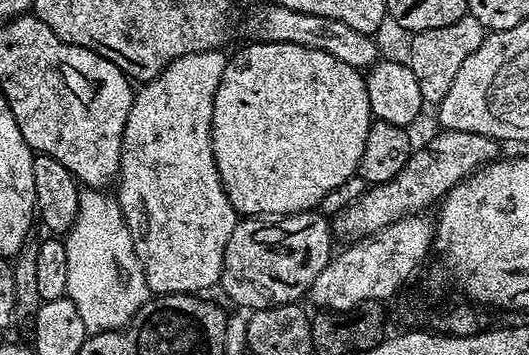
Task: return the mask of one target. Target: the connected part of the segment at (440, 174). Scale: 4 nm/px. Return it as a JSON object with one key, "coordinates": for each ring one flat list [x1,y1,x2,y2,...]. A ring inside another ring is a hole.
{"coordinates":[[438,131,438,136,421,149,410,151,409,160,399,170,396,180,366,187,365,192,355,202,332,217,331,227,338,237,346,236,346,241,356,242,383,230,388,224,399,222,404,216,421,214,428,204,436,205,444,200,455,185,472,176,482,164,490,164,498,159,498,141,483,134,470,132]]}

